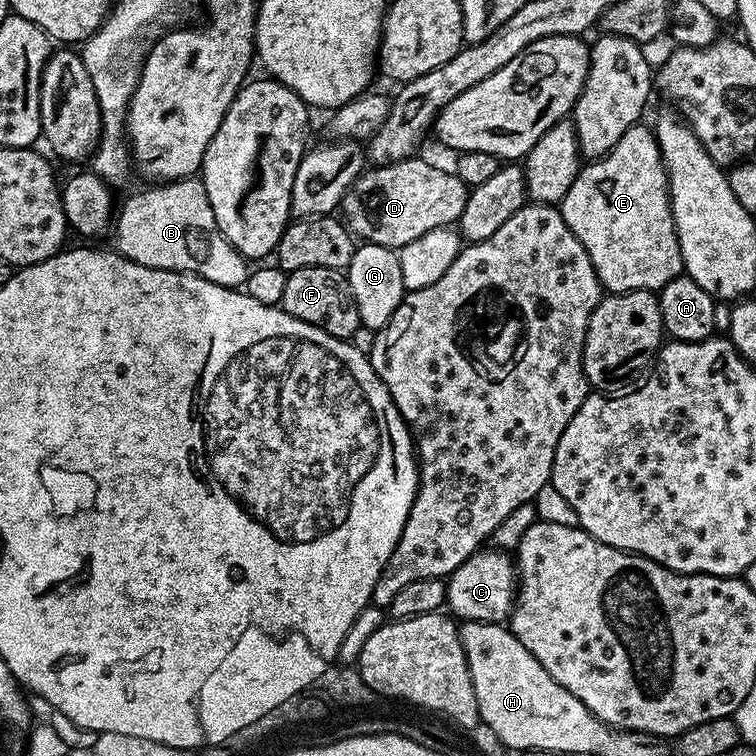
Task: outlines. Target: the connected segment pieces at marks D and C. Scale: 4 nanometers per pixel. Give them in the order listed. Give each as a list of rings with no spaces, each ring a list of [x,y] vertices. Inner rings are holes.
[[[420,159],[372,166],[357,176],[344,195],[342,218],[361,241],[399,250],[430,234],[430,230],[446,228],[459,221],[462,210],[466,210],[468,185],[456,177],[455,171],[435,168]]]
[[[477,550],[458,570],[447,577],[447,607],[452,607],[451,615],[465,620],[490,620],[504,622],[509,619],[516,598],[518,577],[513,557],[504,550],[484,552]]]

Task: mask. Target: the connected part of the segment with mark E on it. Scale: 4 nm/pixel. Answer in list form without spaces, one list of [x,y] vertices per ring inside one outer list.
[[[641,122],[630,126],[607,156],[585,163],[574,178],[574,186],[566,190],[558,205],[566,226],[570,226],[574,238],[578,238],[586,254],[590,254],[601,289],[608,294],[634,290],[656,292],[684,272],[682,250],[678,246],[672,217],[672,199],[668,197],[668,175],[655,131],[649,125],[647,128],[646,124]]]

